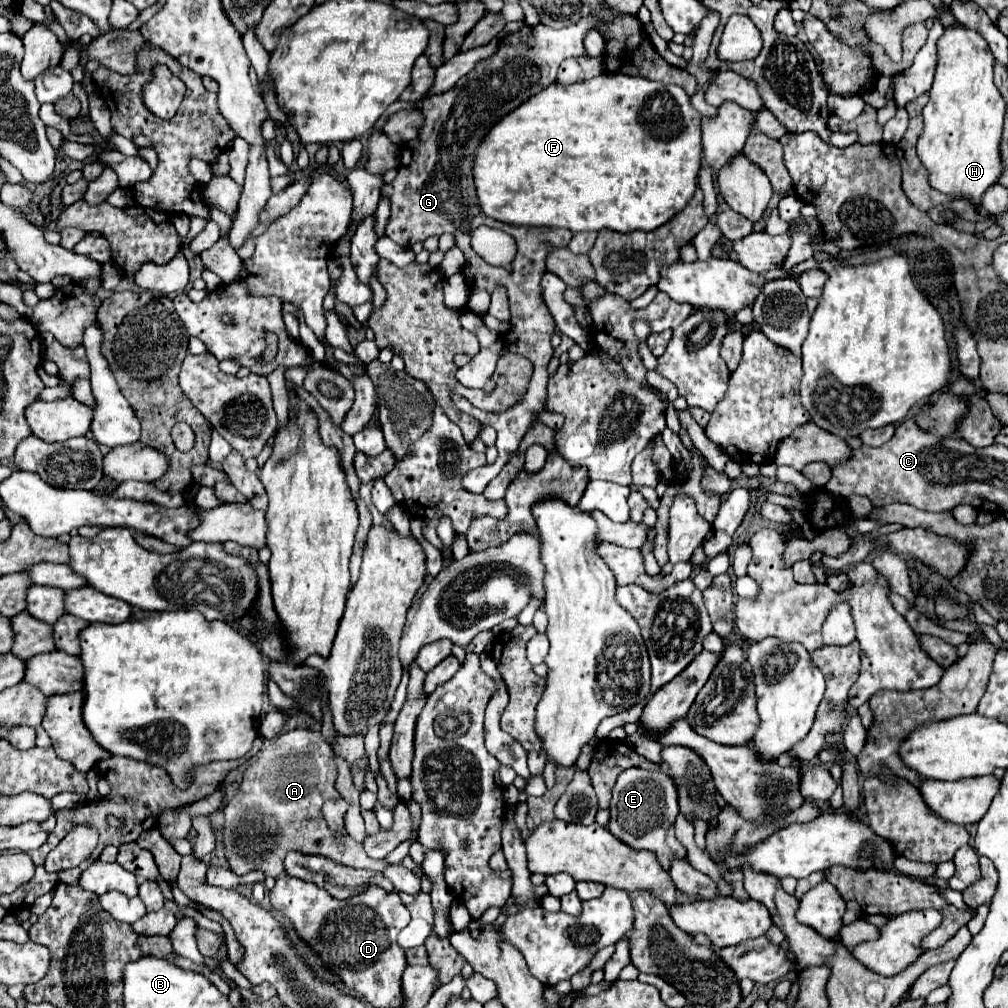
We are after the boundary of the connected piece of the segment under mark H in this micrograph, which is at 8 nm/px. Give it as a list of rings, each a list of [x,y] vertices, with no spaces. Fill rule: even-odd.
[[[967,27],[945,29],[943,37],[939,39],[939,61],[931,87],[931,99],[923,109],[925,129],[917,141],[917,155],[929,171],[929,185],[941,193],[969,201],[975,211],[979,211],[985,191],[995,185],[1003,173],[999,143],[1003,133],[1005,99],[993,83],[993,61],[995,57],[989,51],[989,45],[977,31]]]

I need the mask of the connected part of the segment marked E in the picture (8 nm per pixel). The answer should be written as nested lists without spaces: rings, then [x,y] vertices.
[[[637,767],[623,771],[613,787],[609,809],[611,809],[611,819],[607,829],[633,849],[653,851],[663,869],[669,869],[673,859],[681,859],[687,855],[685,847],[675,839],[673,831],[675,819],[679,815],[677,785],[663,771],[645,771]]]

